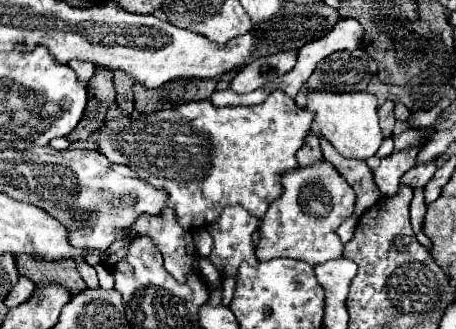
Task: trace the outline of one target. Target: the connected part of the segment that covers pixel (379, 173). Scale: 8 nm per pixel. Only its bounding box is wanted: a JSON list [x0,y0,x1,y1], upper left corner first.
[374,147,420,197]

